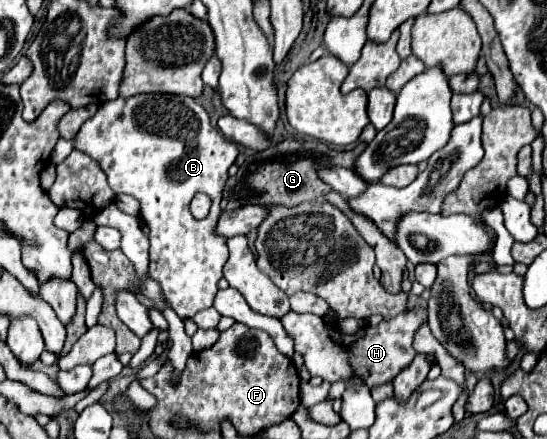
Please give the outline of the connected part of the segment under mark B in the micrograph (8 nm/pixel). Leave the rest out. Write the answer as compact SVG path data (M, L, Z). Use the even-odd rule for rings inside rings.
M141 93L133 97L117 97L113 101L101 103L95 117L83 123L75 135L75 149L83 151L91 159L99 161L105 171L111 189L119 195L131 195L141 203L141 217L149 227L151 241L151 263L149 275L161 287L165 303L179 315L179 319L189 319L195 313L209 309L217 295L217 283L223 277L223 265L227 261L225 237L215 235L215 223L221 215L221 191L227 181L227 171L235 163L239 149L233 141L225 139L209 123L209 113L187 95L169 93ZM195 193L205 193L211 199L211 211L205 219L195 219L189 211L189 203Z

